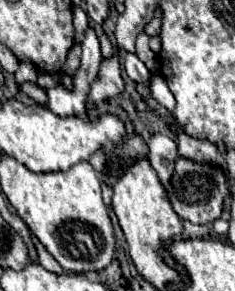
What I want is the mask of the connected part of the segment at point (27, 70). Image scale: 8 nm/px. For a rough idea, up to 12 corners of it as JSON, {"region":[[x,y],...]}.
{"region":[[20,62],[16,84],[36,82],[36,68],[30,62]]}

